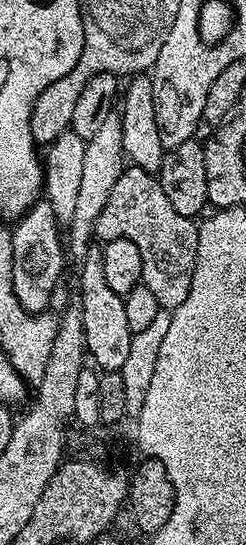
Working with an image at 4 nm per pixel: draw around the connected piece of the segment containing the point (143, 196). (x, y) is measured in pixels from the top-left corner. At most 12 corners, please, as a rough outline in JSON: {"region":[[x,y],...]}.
{"region":[[124,166],[94,234],[137,245],[163,309],[189,297],[196,220]]}

